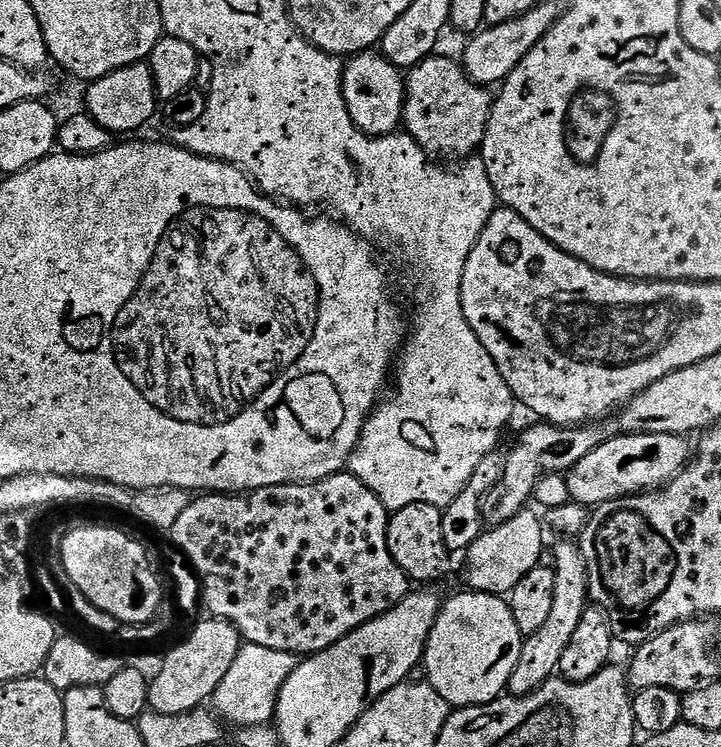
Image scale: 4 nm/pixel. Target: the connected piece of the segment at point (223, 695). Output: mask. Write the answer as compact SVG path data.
M241 643L238 658L234 658L230 670L226 670L226 678L218 682L218 690L214 690L212 695L210 704L215 715L221 721L229 720L240 728L253 728L259 724L271 725L276 714L276 700L280 697L282 686L286 686L286 678L294 674L297 663L298 657L293 652Z

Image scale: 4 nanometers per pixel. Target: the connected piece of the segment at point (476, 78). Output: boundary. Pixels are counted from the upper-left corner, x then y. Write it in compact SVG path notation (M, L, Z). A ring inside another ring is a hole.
M542 2L525 16L485 27L479 34L473 35L469 39L472 41L464 48L464 60L462 59L462 67L468 73L469 80L481 86L499 85L515 70L518 62L522 62L522 58L526 58L526 54L530 54L530 50L538 46L540 39L556 25L561 15L561 5L559 8L556 4Z

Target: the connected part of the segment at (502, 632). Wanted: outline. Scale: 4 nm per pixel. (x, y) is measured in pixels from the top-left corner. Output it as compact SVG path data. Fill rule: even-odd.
M463 591L443 601L422 661L427 683L456 710L476 708L505 695L526 639L518 630L505 597Z

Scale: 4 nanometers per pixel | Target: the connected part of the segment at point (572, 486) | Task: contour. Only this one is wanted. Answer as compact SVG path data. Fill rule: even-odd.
M634 434L633 436L618 435L590 450L582 462L578 462L567 472L566 479L572 500L583 506L599 506L611 500L620 500L624 496L638 496L642 492L655 492L665 488L679 472L683 472L690 463L690 444L683 436L670 434Z

